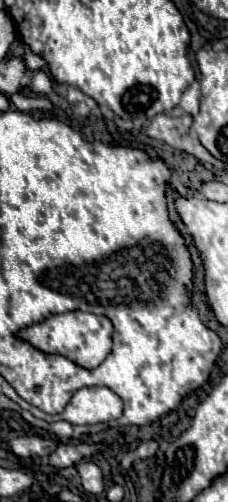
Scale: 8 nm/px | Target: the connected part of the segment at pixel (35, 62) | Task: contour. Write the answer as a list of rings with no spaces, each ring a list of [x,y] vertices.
[[[20,43],[24,47],[24,61],[28,65],[28,69],[46,69],[46,61],[42,57],[38,57],[36,53],[32,53],[32,49],[26,43]]]

